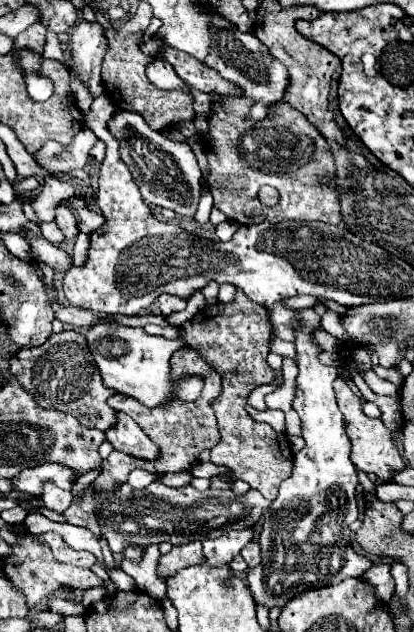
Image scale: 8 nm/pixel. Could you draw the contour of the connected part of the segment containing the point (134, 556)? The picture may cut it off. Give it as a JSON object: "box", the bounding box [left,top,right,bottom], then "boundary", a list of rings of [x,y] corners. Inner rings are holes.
{"box":[121,546,145,564],"boundary":[[[125,546],[123,552],[121,552],[121,556],[123,556],[125,560],[135,562],[135,564],[139,564],[139,562],[143,560],[143,554],[145,554],[143,546]]]}

